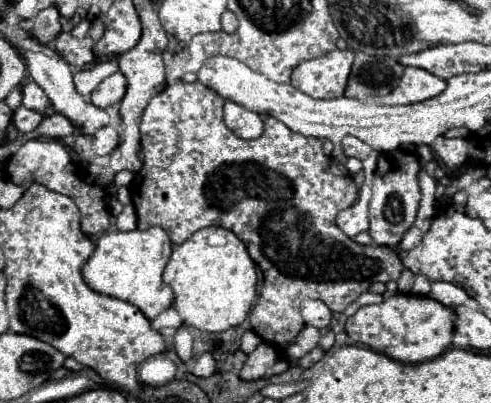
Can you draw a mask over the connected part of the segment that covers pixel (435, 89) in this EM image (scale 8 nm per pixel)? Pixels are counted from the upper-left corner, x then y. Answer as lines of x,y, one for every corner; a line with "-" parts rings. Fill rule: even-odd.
407,66
405,74
399,82
399,86
385,98
381,98
383,104
413,104
421,102
425,98
433,98
445,90
445,80
439,76
433,76
431,72
415,66

